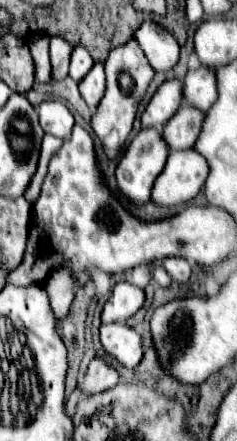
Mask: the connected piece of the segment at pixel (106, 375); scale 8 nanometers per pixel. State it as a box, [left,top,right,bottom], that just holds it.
[79,358,119,392]

